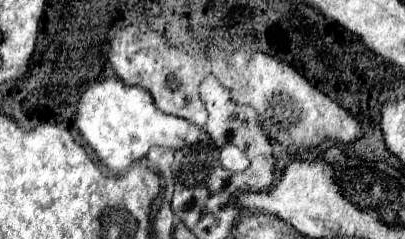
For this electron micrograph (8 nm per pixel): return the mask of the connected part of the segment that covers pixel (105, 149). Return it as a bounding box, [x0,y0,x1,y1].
[74,76,208,172]

